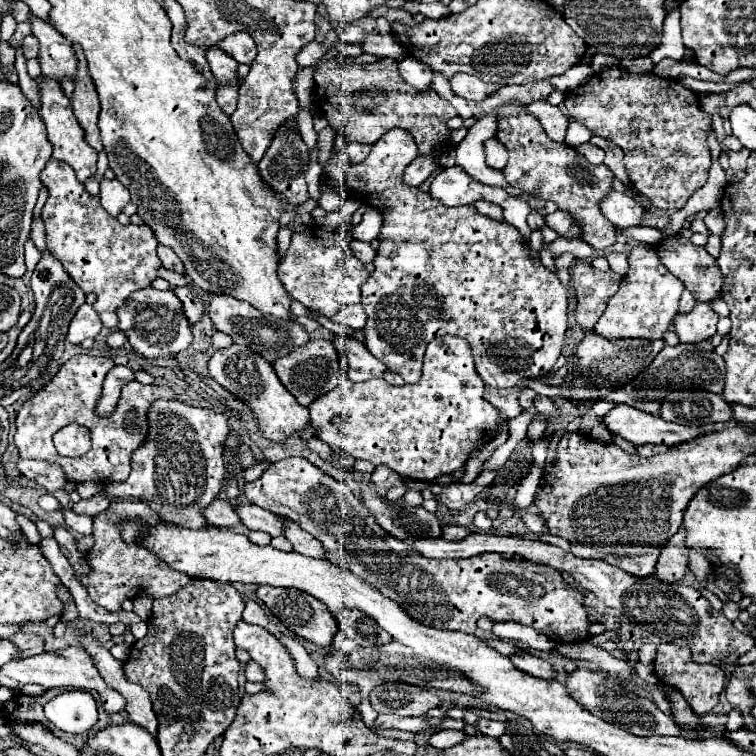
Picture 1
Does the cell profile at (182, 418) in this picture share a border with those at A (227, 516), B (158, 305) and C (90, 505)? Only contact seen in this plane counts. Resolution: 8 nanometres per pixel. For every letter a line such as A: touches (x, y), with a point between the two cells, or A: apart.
A: touches (204, 509)
B: apart
C: touches (107, 496)

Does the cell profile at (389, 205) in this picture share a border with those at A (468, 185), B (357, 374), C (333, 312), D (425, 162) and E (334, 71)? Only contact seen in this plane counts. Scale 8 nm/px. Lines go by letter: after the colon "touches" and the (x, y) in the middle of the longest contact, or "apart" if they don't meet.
A: touches (446, 204)
B: touches (375, 356)
C: touches (361, 303)
D: touches (403, 175)
E: touches (404, 129)

